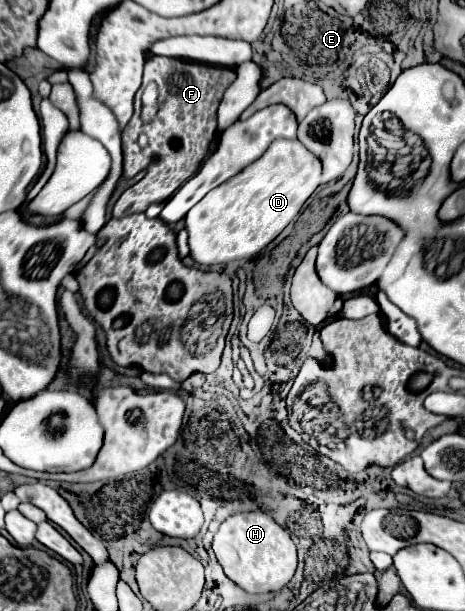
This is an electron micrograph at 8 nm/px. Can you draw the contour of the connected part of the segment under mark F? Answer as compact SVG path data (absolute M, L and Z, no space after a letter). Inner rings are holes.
M151 56L145 62L143 84L141 84L139 92L135 94L135 114L133 114L131 122L125 126L125 130L121 132L123 178L129 180L129 178L135 178L137 174L141 174L141 178L119 196L119 200L113 206L113 218L123 218L129 214L145 212L145 208L149 204L169 200L199 170L205 154L209 152L209 144L217 132L217 106L221 102L223 92L227 90L227 86L233 80L235 80L235 70L223 68L223 66L203 66L199 62L195 64L195 62L187 62L187 60L179 60L179 58L165 58L165 56ZM149 82L155 82L159 88L159 112L149 124L145 124L145 122L141 122L139 112L141 112L141 92ZM141 132L149 136L149 142L145 148L139 148L139 144L137 144L137 136Z

